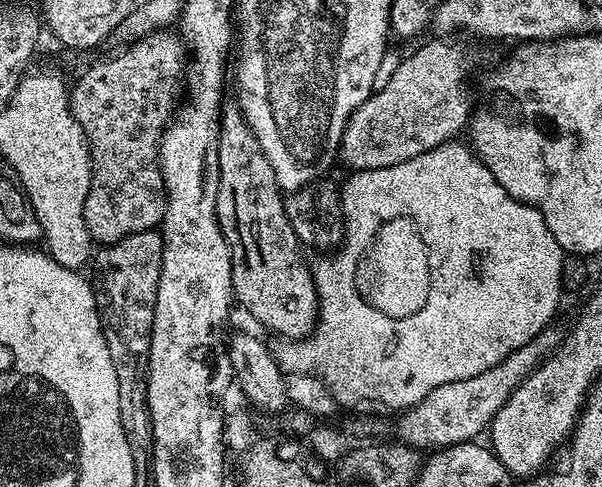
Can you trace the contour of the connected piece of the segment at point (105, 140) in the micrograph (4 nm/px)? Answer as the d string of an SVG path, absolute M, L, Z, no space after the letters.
M161 30L152 32L148 36L144 36L141 40L129 43L123 50L125 50L125 52L118 53L113 60L100 60L97 64L90 65L89 68L77 78L76 85L73 83L70 88L72 113L86 134L88 149L92 155L92 181L90 182L90 190L86 194L84 217L86 218L86 226L90 230L93 241L100 246L117 244L124 236L129 236L135 232L147 232L155 229L157 225L165 219L168 211L168 192L164 188L164 179L162 178L162 170L160 169L160 139L163 138L164 129L168 127L170 121L173 119L174 113L177 111L178 103L176 104L176 99L178 99L179 96L181 99L182 85L186 80L186 45L175 31Z

